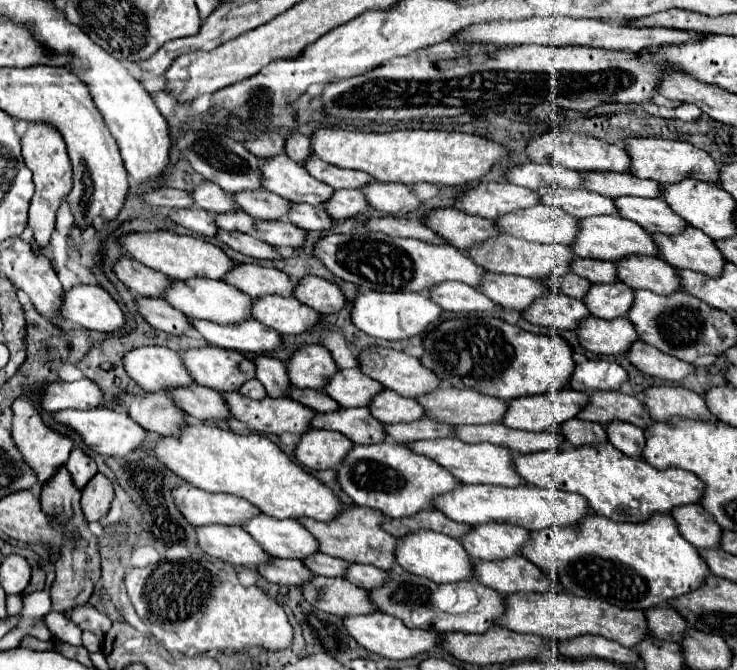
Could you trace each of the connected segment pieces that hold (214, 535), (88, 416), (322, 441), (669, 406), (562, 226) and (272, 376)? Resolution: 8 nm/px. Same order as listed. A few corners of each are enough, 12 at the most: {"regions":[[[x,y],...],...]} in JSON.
{"regions":[[[196,526],[206,554],[252,570],[272,558],[240,526]],[[112,408],[60,410],[54,420],[102,456],[126,456],[144,428]],[[310,428],[294,456],[312,470],[338,466],[352,442],[344,434]],[[682,386],[646,388],[652,420],[712,420],[704,398]],[[536,204],[494,220],[528,242],[572,244],[578,222]],[[254,358],[268,396],[286,396],[290,380],[278,358]]]}

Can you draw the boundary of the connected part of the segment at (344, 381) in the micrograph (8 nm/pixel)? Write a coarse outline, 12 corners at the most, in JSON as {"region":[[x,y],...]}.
{"region":[[338,370],[324,392],[342,408],[368,406],[380,382]]}

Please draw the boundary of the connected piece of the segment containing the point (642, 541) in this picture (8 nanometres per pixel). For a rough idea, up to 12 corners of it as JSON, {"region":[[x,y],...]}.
{"region":[[670,514],[532,532],[564,592],[648,610],[710,574]]}

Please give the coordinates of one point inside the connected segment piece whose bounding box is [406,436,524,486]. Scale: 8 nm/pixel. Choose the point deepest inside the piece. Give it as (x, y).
(483, 463)

